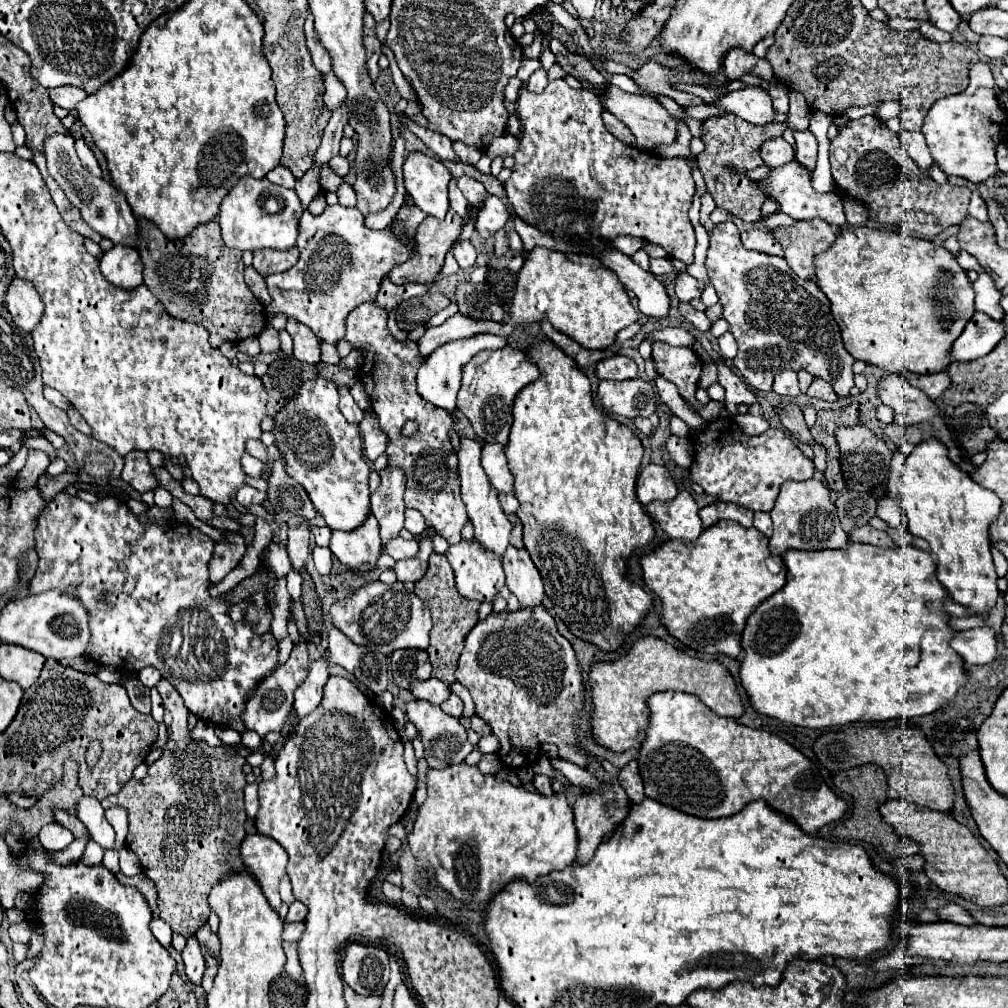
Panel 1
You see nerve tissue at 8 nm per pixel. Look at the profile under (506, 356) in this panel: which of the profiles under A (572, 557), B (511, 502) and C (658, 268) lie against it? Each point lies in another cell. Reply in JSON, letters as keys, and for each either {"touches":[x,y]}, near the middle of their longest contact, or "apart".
{"A":{"touches":[520,390]},"B":"apart","C":"apart"}

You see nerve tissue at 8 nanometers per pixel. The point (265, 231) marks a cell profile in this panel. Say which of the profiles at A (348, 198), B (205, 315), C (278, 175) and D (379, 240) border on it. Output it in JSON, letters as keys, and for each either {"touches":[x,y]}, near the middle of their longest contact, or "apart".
{"A":"apart","B":{"touches":[223,239]},"C":{"touches":[278,184]},"D":{"touches":[296,227]}}

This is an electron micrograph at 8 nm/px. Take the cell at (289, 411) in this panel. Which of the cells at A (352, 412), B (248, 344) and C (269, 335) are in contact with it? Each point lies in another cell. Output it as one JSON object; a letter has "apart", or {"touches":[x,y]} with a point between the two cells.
{"A":{"touches":[341,411]},"B":"apart","C":"apart"}

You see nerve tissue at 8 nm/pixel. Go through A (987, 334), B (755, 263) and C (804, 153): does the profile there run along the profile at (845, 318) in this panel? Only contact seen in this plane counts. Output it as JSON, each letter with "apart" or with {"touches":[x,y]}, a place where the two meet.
{"A":{"touches":[959,336]},"B":{"touches":[834,319]},"C":"apart"}

